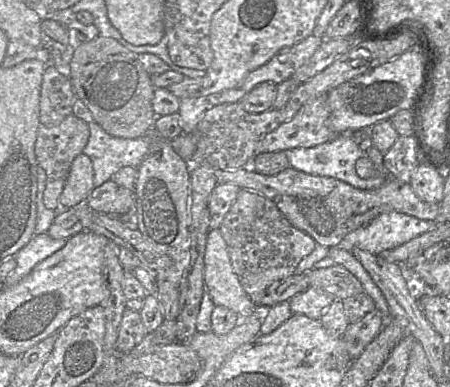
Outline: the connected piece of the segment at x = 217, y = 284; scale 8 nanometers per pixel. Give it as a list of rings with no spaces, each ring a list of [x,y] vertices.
[[[220,229],[208,232],[204,255],[204,283],[215,306],[225,306],[238,315],[240,320],[256,313],[256,306],[245,293],[237,275],[234,273],[226,243]]]

